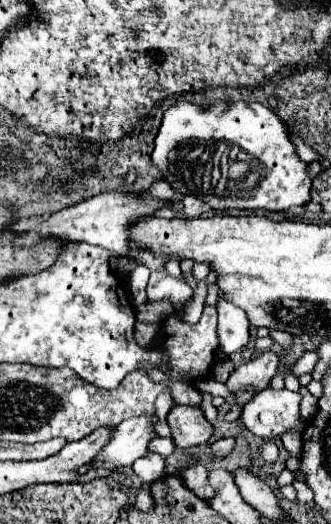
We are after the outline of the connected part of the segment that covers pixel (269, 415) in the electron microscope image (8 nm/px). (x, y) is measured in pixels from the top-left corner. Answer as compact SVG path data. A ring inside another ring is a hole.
M262 390L258 396L254 396L252 402L248 402L242 410L242 422L246 424L246 428L262 438L262 440L278 440L282 434L290 432L290 430L296 430L296 432L302 432L306 422L302 420L300 416L300 400L302 396L296 394L296 392L290 392L290 390Z

